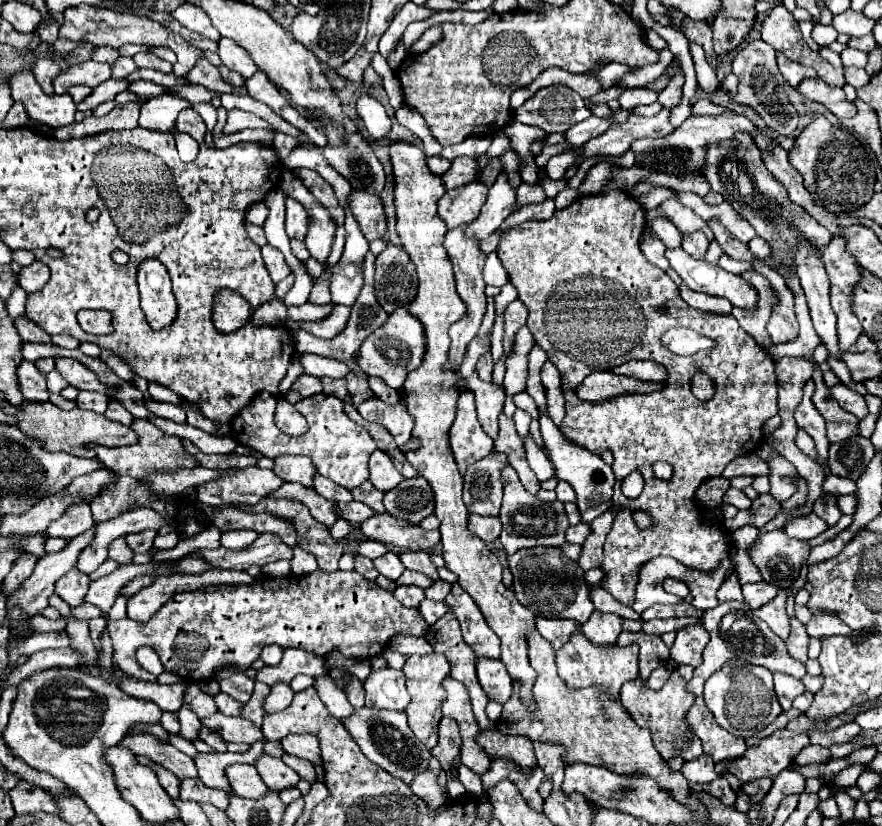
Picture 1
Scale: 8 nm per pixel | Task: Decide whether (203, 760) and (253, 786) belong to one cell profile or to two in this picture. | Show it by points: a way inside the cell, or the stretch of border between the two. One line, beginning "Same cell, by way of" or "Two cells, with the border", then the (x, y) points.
Two cells, with the border (234, 795), (233, 787), (230, 785), (227, 775), (225, 774), (225, 768), (227, 766), (230, 766), (231, 764), (236, 763), (254, 764)

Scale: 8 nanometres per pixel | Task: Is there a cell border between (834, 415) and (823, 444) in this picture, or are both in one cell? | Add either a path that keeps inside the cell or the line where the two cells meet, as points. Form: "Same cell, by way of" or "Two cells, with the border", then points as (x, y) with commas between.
Two cells, with the border (812, 378), (816, 386), (812, 397), (813, 404), (825, 419), (826, 433), (830, 443)

